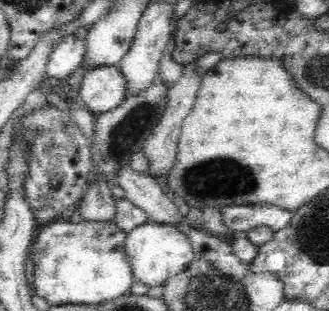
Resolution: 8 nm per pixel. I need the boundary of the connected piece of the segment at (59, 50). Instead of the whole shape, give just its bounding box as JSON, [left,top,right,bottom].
[44,35,84,83]

